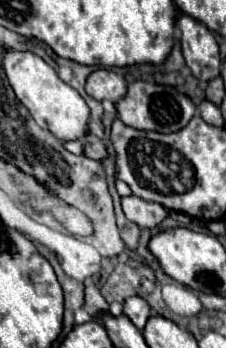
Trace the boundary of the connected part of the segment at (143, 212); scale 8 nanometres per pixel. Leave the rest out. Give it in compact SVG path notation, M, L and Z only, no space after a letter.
M129 195L129 197L121 197L121 207L123 213L129 221L137 223L139 227L157 227L167 215L169 211L153 201L145 201L137 195Z

